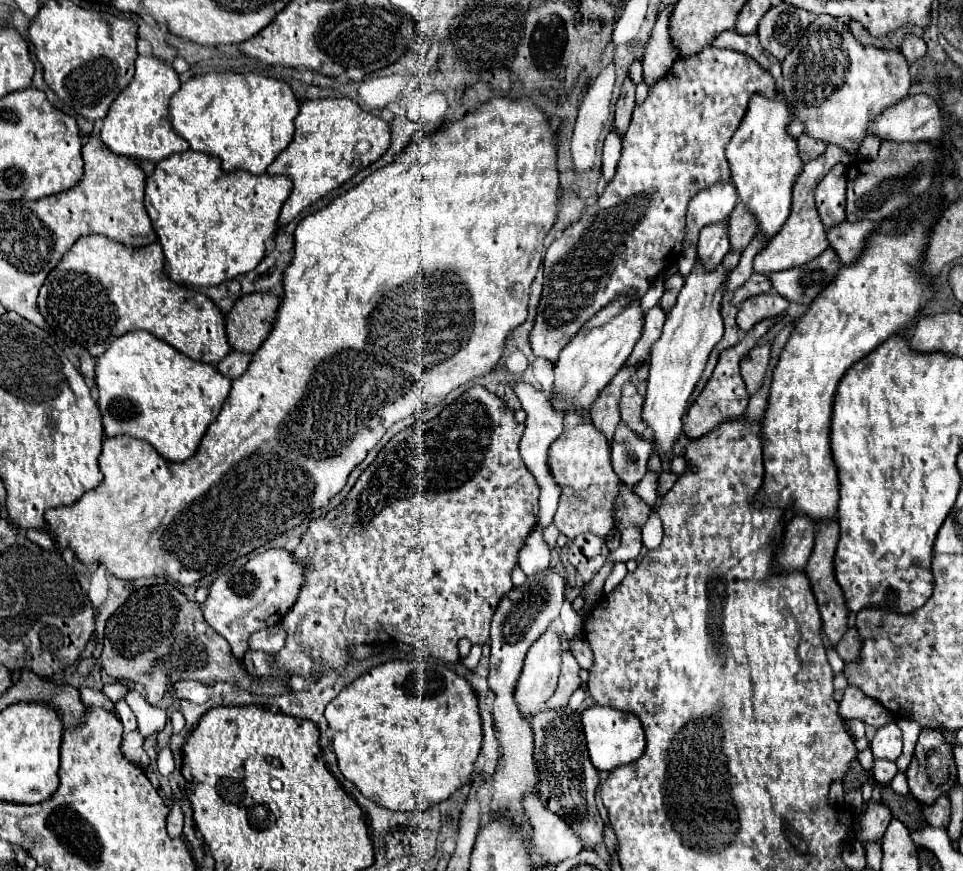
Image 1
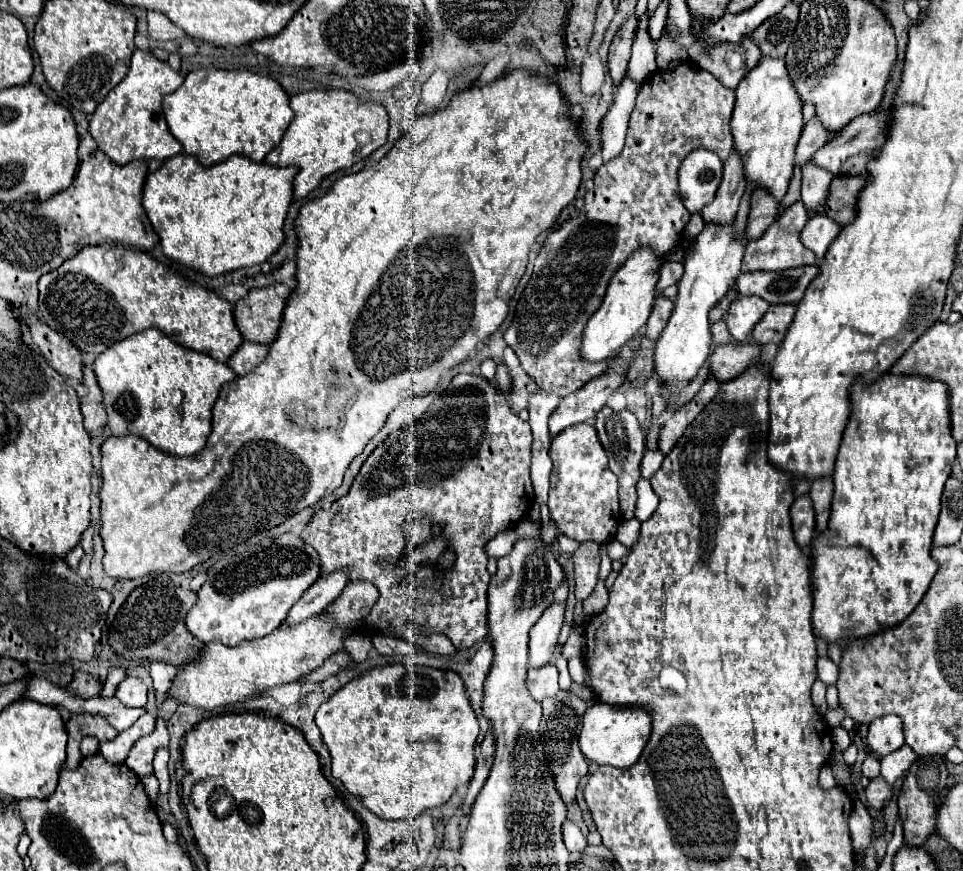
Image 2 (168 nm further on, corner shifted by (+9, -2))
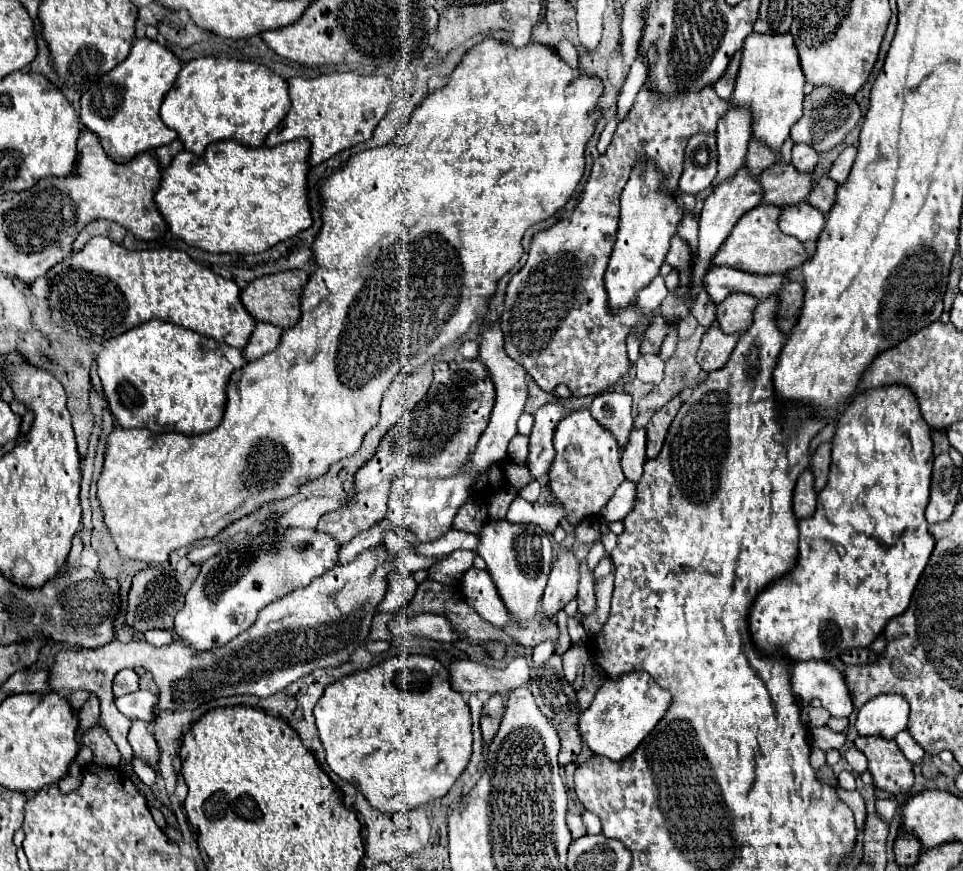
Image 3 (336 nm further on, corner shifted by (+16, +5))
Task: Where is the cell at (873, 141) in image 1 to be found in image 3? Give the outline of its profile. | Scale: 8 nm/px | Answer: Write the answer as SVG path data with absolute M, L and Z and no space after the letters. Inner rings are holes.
M846 148L840 152L840 156L834 160L828 176L838 182L838 184L844 184L844 180L848 178L850 170L852 170L852 164L854 164L854 158L856 158L856 148Z

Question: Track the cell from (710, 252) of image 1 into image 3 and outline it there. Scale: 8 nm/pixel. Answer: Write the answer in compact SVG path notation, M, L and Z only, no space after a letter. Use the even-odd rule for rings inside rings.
M730 106L720 118L718 128L718 176L712 186L736 174L746 160L748 142L752 136L752 112L746 106Z

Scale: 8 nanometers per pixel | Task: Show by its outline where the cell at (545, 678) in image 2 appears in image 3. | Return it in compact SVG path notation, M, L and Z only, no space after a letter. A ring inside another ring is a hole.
M514 658L508 668L492 668L474 660L456 660L448 666L452 686L458 692L510 692L530 684L530 666L524 658Z

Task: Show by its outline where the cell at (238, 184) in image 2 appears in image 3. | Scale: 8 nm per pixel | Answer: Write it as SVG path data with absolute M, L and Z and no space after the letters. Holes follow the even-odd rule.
M220 140L208 146L206 156L196 156L184 150L162 172L162 184L154 200L172 236L184 240L186 244L192 244L216 254L266 252L278 242L284 242L312 226L312 214L308 204L308 184L306 184L308 170L310 170L308 156L310 156L308 140L284 142L272 148L270 146L246 148L236 140Z

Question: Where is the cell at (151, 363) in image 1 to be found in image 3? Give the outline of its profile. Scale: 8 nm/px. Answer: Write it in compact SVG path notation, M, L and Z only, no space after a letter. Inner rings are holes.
M150 320L112 340L106 340L96 360L98 376L102 380L102 388L116 422L122 428L148 428L154 434L174 430L200 434L216 428L224 416L226 384L230 380L230 374L246 364L240 348L226 346L222 342L216 342L214 338L200 336L194 330L164 320Z

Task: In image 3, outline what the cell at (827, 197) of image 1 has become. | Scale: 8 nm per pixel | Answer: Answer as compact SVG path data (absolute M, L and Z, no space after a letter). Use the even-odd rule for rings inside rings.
M794 144L794 148L792 148L792 164L800 172L810 172L818 164L818 152L812 150L812 146L808 146L808 144Z

